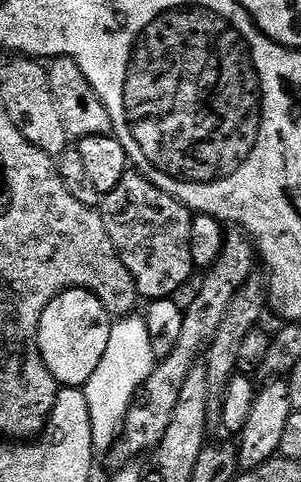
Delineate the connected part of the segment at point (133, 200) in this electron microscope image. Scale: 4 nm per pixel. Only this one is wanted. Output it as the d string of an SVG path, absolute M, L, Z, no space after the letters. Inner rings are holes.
M130 171L114 187L114 191L105 194L100 204L100 214L106 223L107 234L118 251L119 258L125 263L134 279L135 287L145 300L167 300L176 295L176 291L194 274L195 265L190 259L190 223L193 212L180 201L158 187L154 187L140 173Z

